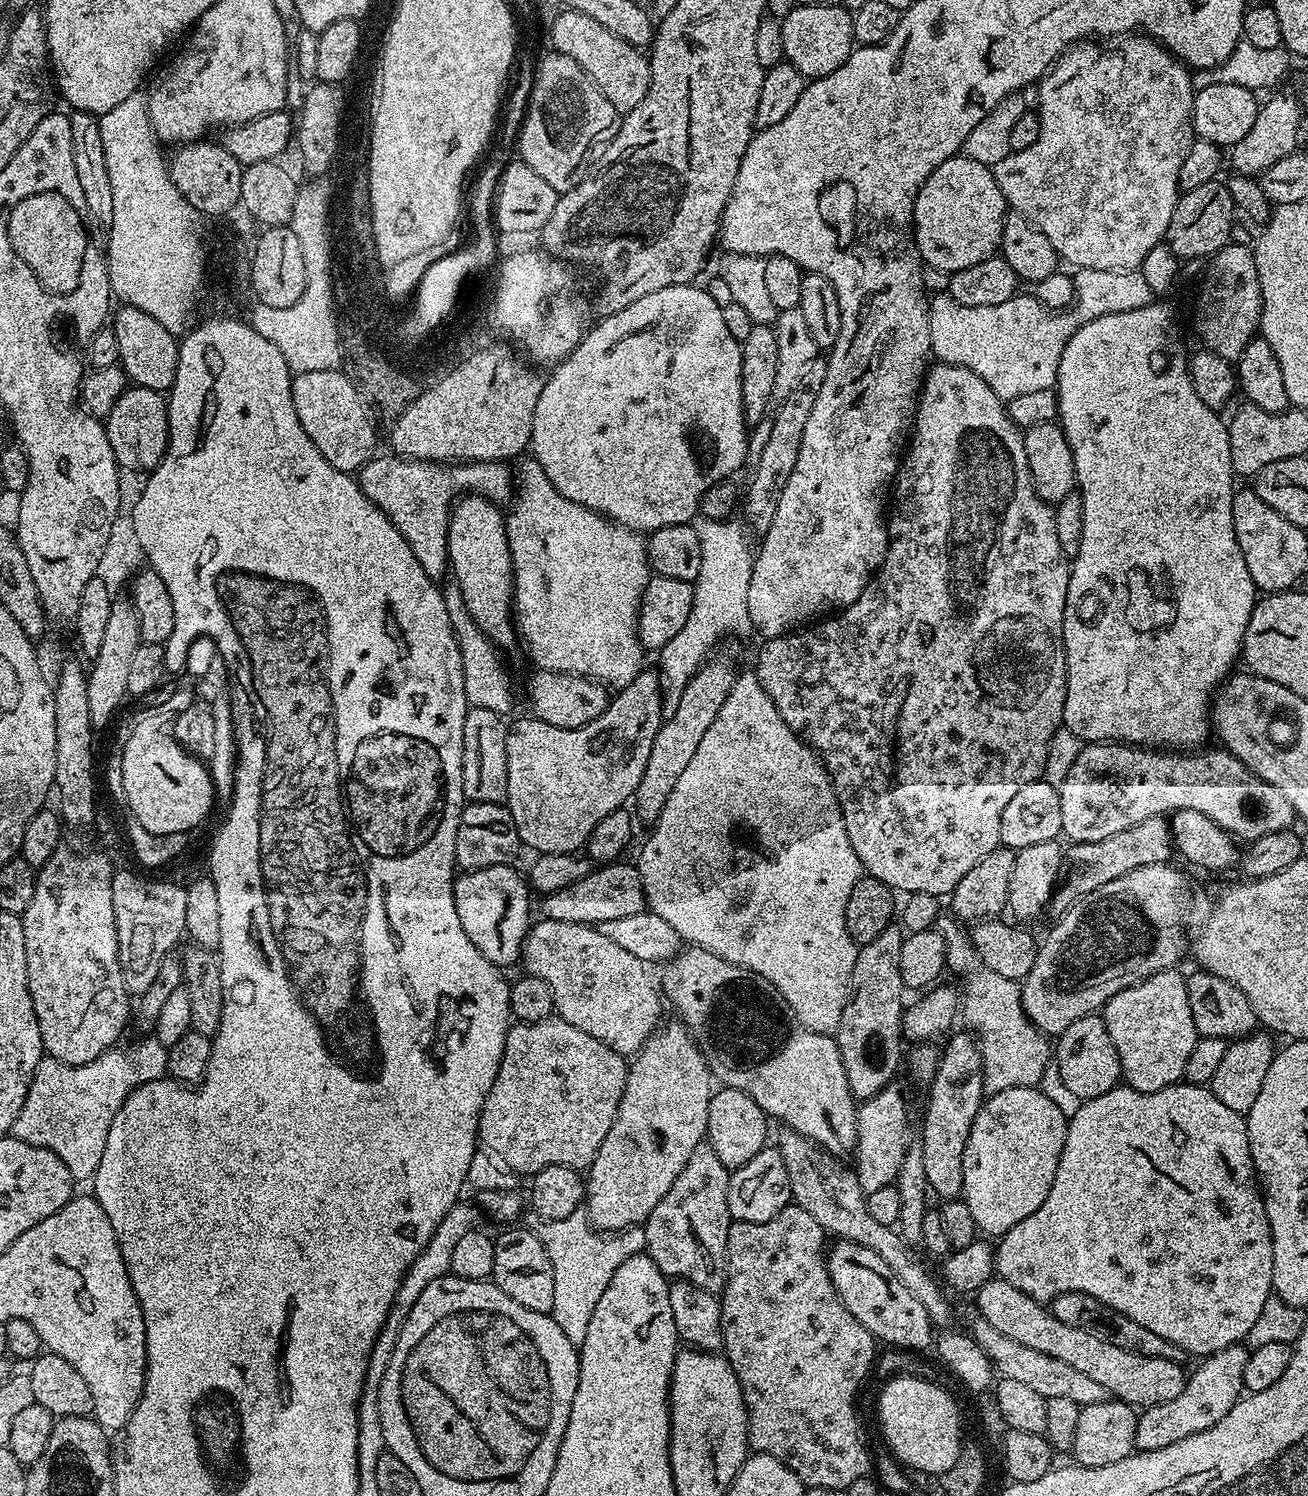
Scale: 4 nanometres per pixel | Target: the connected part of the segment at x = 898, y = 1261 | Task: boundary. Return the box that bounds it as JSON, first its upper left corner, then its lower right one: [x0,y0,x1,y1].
[775,1128,953,1330]

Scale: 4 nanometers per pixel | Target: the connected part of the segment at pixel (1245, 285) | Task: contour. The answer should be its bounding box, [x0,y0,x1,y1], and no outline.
[1194,243,1262,362]

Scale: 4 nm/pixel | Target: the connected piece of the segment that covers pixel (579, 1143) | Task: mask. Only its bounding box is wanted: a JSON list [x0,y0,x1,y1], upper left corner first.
[478,1014,628,1174]

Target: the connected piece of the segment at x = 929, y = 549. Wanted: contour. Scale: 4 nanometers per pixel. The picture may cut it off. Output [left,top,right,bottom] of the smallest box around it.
[754,362,1070,898]

